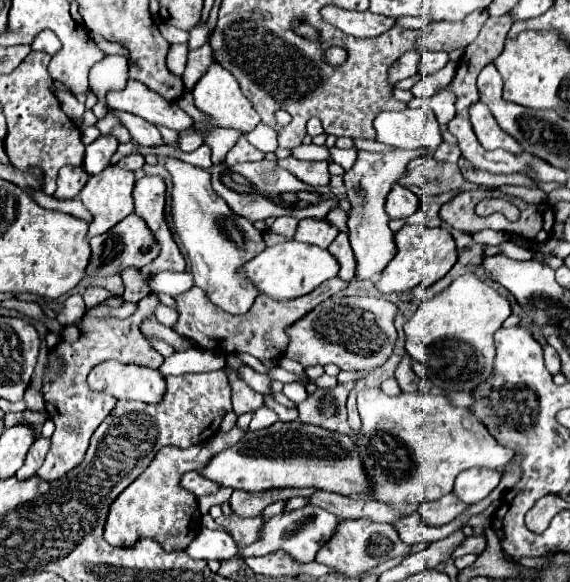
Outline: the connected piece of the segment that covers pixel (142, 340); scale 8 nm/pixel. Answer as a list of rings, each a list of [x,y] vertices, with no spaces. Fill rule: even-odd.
[[[149,294],[145,300],[141,300],[137,304],[135,314],[131,314],[125,320],[81,318],[75,324],[65,328],[63,340],[55,346],[55,350],[49,356],[49,364],[47,364],[47,372],[45,372],[43,388],[41,388],[49,418],[55,422],[55,432],[51,436],[53,438],[51,450],[47,452],[43,466],[37,470],[37,476],[41,480],[53,482],[57,478],[63,478],[67,472],[71,472],[73,468],[77,468],[81,464],[81,458],[85,458],[85,450],[89,448],[89,440],[91,440],[95,428],[103,422],[103,418],[113,410],[113,406],[117,402],[115,398],[111,398],[107,394],[89,390],[85,380],[93,366],[107,360],[142,365],[151,369],[158,369],[161,366],[163,356],[157,350],[153,350],[151,342],[141,332],[141,322],[145,318],[153,316],[157,304],[161,304],[157,294]],[[55,356],[63,356],[63,360],[65,360],[65,372],[61,376],[55,376]]]

